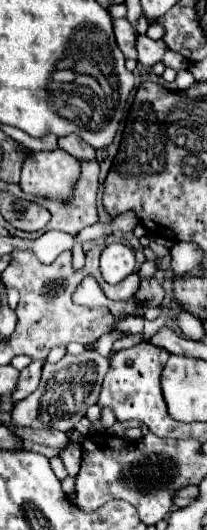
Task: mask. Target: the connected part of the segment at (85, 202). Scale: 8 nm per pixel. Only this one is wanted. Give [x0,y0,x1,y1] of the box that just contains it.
[32,160,100,234]

